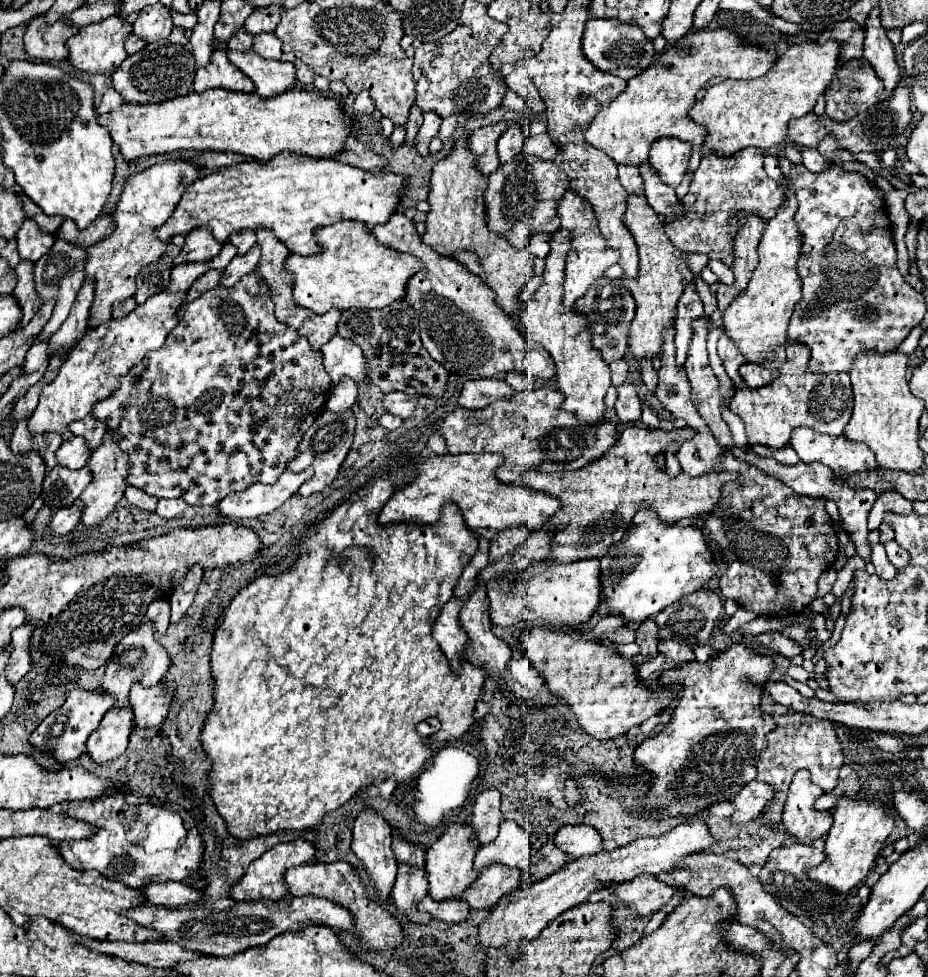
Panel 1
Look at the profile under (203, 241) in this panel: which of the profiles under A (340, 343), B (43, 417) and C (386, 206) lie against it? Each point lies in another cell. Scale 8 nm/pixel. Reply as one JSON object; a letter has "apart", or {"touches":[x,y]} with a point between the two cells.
{"A":"apart","B":{"touches":[201,262]},"C":{"touches":[209,230]}}

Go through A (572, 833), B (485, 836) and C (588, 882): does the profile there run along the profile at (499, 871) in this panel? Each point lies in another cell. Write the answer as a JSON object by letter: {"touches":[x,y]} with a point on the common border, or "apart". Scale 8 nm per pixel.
{"A":"apart","B":"apart","C":{"touches":[505,896]}}

